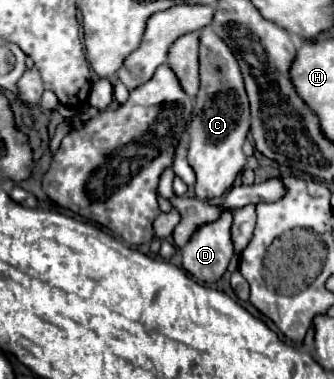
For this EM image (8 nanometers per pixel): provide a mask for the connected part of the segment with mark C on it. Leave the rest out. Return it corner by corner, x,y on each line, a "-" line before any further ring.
212,27
200,31
200,91
192,115
186,159
198,177
196,197
216,199
234,185
238,173
242,173
246,165
242,145
250,129
250,109
240,67
228,45
212,31

